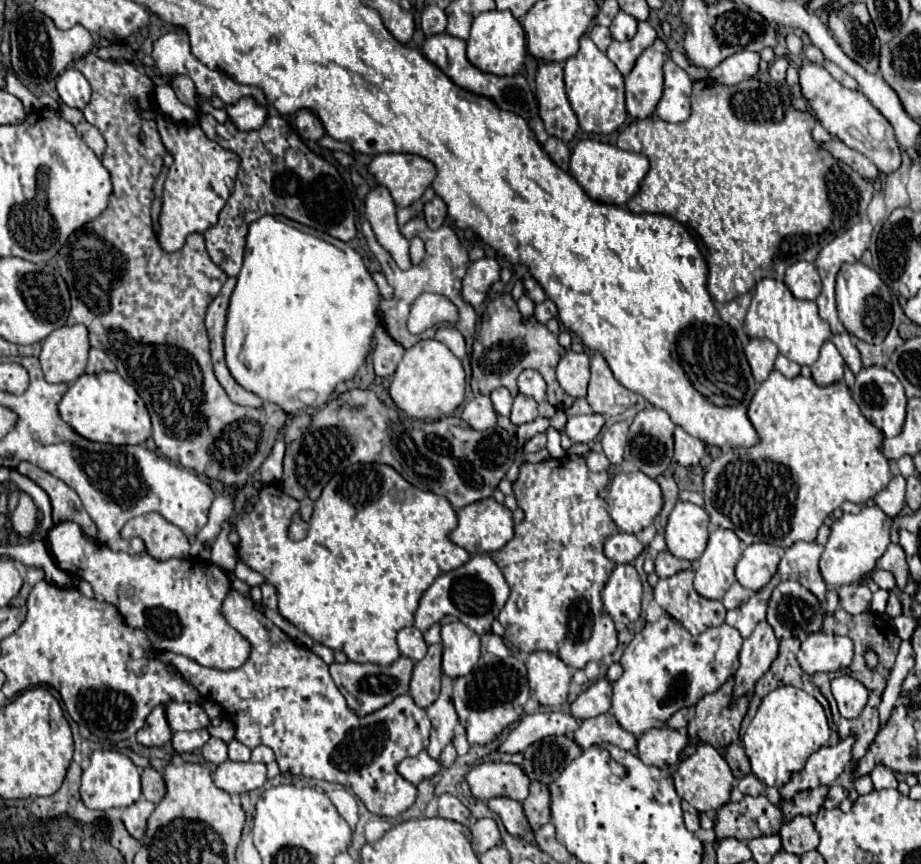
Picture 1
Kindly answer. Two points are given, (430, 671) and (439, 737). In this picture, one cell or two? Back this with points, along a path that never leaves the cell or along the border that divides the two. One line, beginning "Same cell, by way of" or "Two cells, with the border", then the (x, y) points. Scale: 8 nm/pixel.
Two cells, with the border (426, 709), (428, 708), (428, 706), (431, 706), (438, 699), (438, 696), (440, 696), (441, 677), (443, 675)

